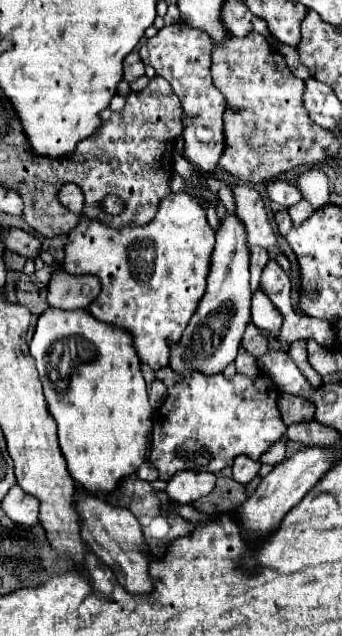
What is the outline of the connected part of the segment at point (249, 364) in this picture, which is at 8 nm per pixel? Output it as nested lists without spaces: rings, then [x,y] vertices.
[[[243,349],[239,351],[237,359],[235,359],[235,367],[237,367],[237,373],[241,375],[247,375],[251,381],[255,381],[259,377],[259,365],[255,361],[255,357],[251,357],[249,353],[245,353]]]

